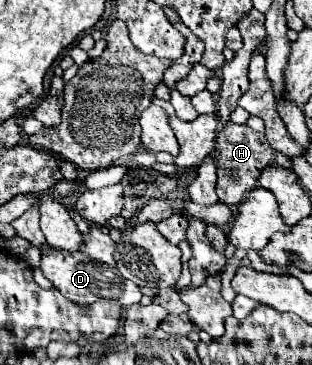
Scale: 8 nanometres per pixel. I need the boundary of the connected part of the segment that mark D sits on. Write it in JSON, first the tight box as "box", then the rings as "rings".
{"box":[40,250,142,308],"rings":[[[46,250],[42,254],[40,270],[54,284],[54,288],[58,288],[68,300],[72,300],[84,308],[100,298],[120,300],[124,306],[132,306],[142,300],[142,292],[134,282],[122,278],[122,274],[118,274],[118,270],[114,266],[102,266],[102,264],[94,262],[92,258],[86,258],[86,254],[82,254],[82,252]]]}

